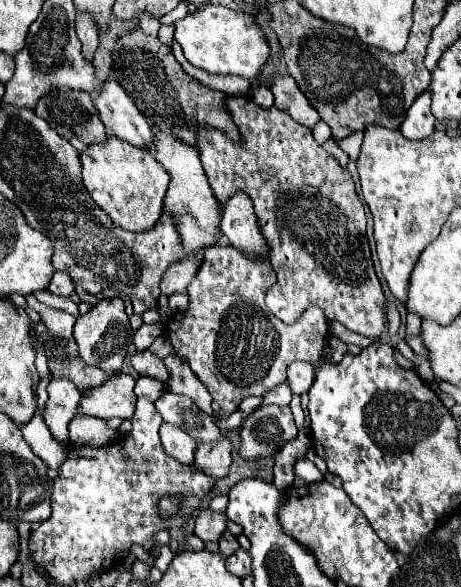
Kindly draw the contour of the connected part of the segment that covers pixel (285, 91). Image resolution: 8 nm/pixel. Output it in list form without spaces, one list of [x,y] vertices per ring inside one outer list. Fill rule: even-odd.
[[[278,76],[272,82],[270,90],[272,90],[274,98],[276,98],[274,106],[278,110],[288,112],[298,124],[304,124],[306,128],[312,128],[320,120],[320,114],[306,100],[306,96],[302,94],[302,90],[294,82],[294,78],[290,78],[290,76]]]

